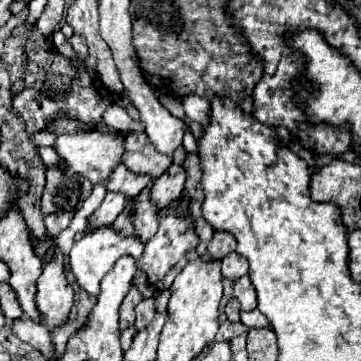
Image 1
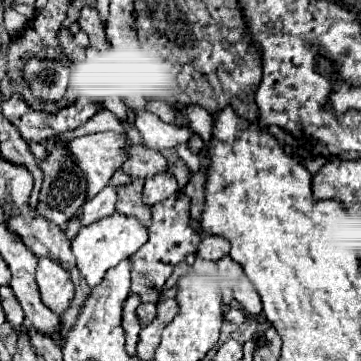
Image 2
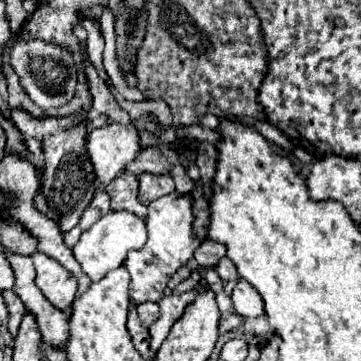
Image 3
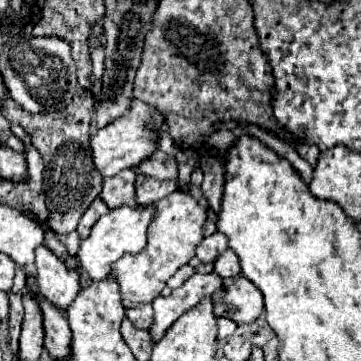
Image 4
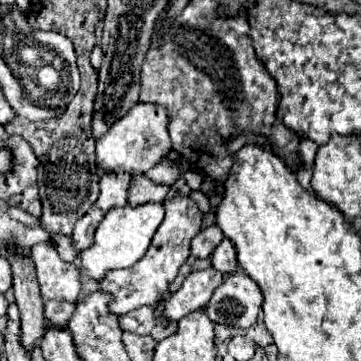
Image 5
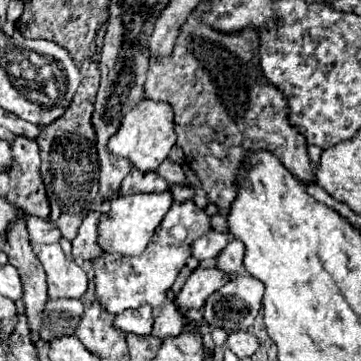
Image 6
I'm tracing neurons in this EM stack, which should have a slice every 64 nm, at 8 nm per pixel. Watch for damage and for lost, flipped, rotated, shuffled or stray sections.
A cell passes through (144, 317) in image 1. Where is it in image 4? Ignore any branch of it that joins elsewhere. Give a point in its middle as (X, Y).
(142, 317)

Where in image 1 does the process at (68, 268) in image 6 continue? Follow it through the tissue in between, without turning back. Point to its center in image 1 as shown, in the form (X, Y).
(55, 294)

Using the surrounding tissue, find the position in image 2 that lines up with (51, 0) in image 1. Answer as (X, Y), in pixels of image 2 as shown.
(51, 3)

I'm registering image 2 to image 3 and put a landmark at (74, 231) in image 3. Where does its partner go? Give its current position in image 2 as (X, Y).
(74, 230)

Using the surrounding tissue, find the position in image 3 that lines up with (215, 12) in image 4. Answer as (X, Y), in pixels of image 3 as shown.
(218, 11)

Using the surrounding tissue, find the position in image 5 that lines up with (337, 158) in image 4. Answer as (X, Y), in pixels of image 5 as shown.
(335, 155)

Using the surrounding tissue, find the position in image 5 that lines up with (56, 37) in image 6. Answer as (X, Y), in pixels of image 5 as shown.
(62, 30)

